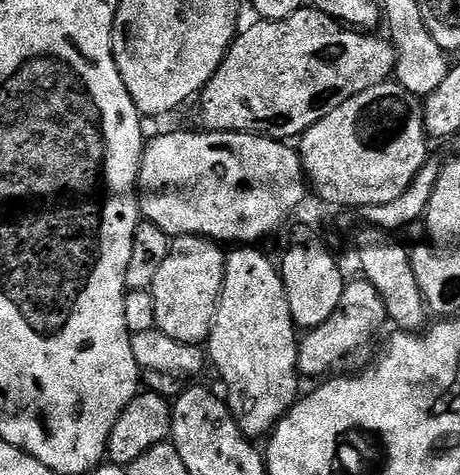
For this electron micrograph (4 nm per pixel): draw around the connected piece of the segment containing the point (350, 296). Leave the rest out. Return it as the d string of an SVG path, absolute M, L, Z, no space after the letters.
M347 281L344 296L340 296L340 304L336 304L336 312L332 312L332 316L328 316L324 324L301 335L298 343L298 373L303 379L321 379L329 375L329 370L337 362L344 361L349 354L354 354L361 346L368 345L381 332L382 325L387 325L386 309L380 292L376 292L371 282L357 281Z

